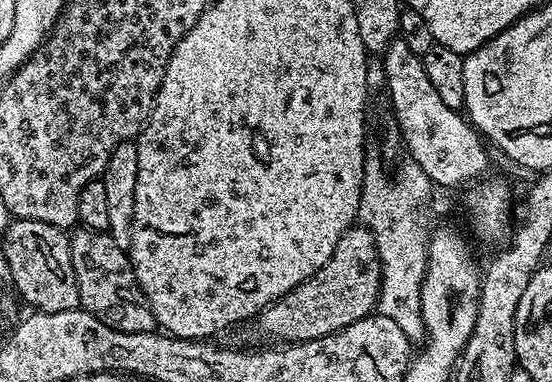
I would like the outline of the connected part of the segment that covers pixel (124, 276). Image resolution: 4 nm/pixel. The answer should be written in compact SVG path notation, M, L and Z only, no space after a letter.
M76 228L71 231L68 243L83 310L90 312L110 328L127 334L157 329L152 309L145 303L144 293L136 283L136 273L128 258L128 251L118 244L118 240L114 240L107 230Z

